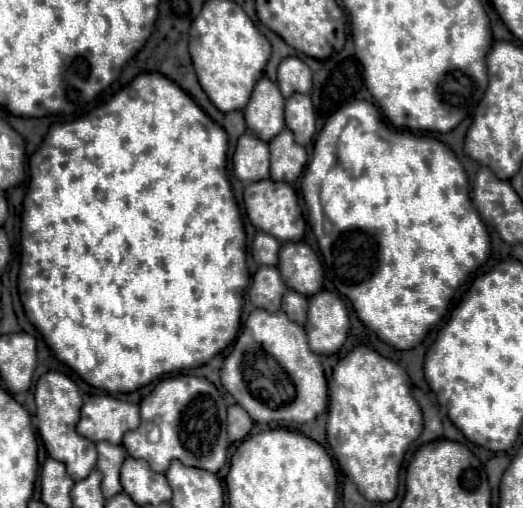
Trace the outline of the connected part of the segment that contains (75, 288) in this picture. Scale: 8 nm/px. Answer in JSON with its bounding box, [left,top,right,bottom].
[17,73,249,395]

